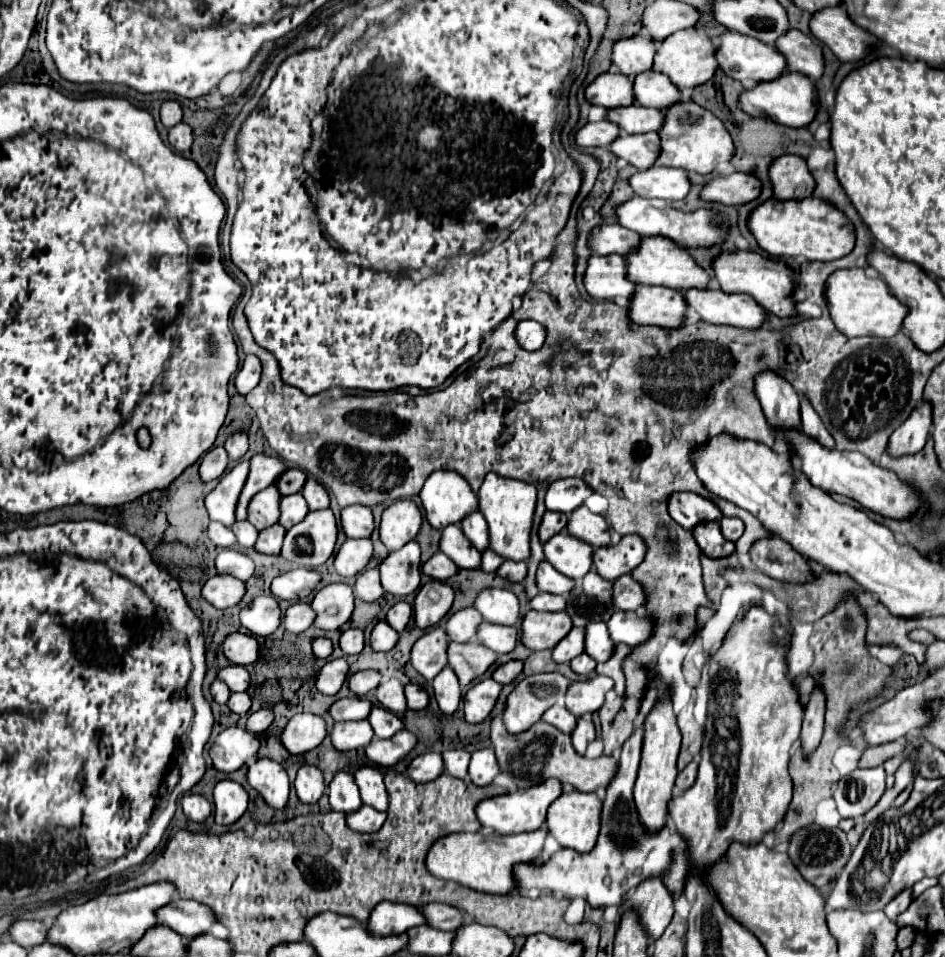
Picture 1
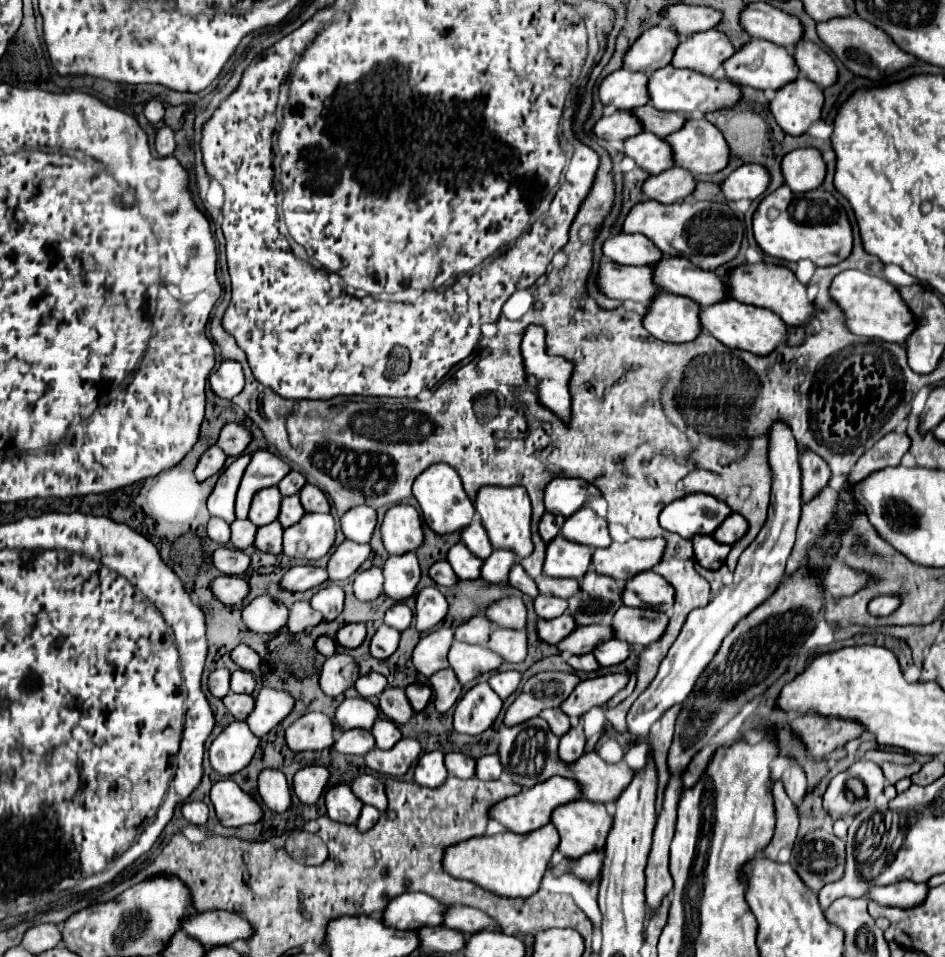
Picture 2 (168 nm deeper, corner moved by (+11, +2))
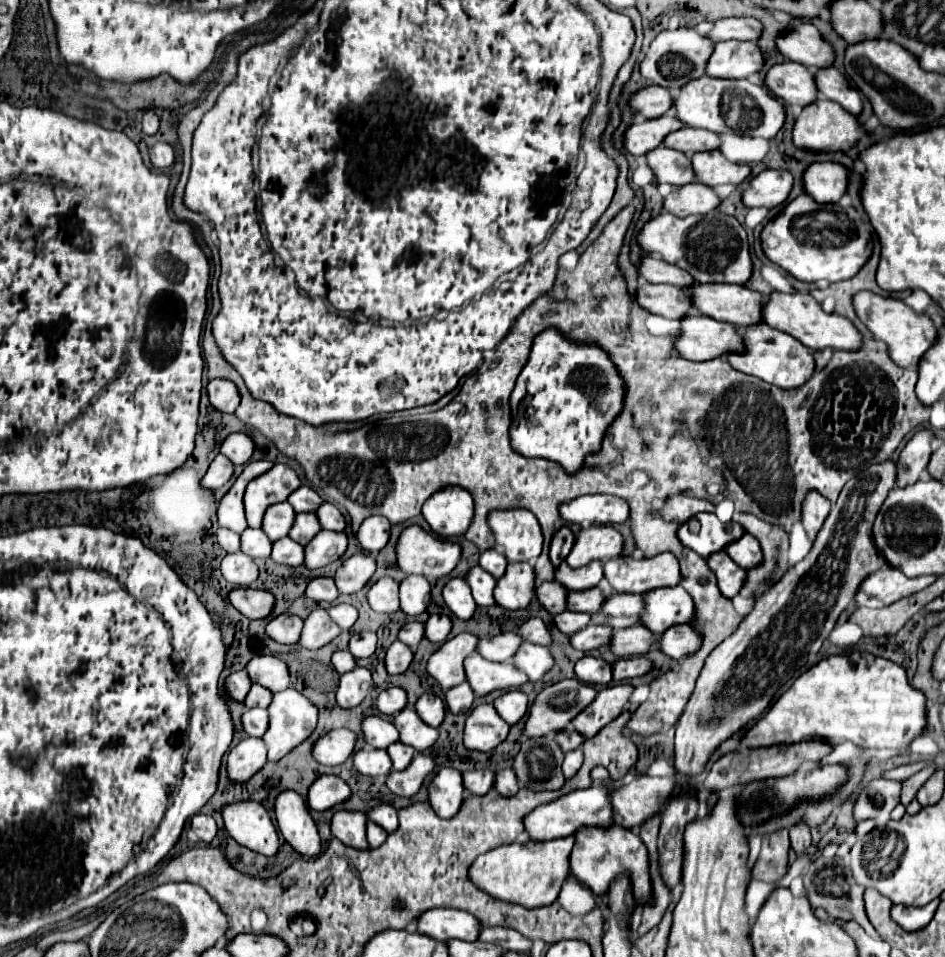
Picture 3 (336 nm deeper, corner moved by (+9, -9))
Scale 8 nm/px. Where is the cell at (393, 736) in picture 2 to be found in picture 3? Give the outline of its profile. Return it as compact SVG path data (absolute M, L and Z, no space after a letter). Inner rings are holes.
M400 741L394 743L394 747L388 749L388 755L390 755L396 771L404 771L404 769L410 765L410 761L414 759L414 753L416 753L416 751L414 751L412 747L406 747L406 745L400 743Z

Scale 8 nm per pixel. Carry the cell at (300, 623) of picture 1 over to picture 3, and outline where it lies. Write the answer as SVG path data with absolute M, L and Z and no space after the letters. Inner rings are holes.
M318 607L304 621L300 645L306 649L320 649L320 647L328 645L330 641L334 641L340 633L342 633L342 629L330 619L326 609Z

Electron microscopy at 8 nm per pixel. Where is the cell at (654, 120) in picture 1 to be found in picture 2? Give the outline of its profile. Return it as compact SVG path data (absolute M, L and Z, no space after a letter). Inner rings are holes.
M646 104L642 108L634 108L630 112L640 120L644 130L654 132L658 138L664 138L664 136L676 132L684 124L684 116L682 114L664 112L664 110L658 110L658 108L650 106L650 104Z

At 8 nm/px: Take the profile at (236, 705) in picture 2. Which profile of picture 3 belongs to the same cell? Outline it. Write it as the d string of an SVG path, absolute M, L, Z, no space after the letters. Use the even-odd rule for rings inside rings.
M248 709L242 717L242 723L244 723L244 731L250 737L262 737L268 729L270 717L268 717L266 709Z

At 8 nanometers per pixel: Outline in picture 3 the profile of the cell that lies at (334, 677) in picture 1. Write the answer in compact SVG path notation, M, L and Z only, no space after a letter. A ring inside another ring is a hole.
M356 667L354 671L340 677L340 687L336 693L338 705L344 709L358 707L374 689L372 673L366 667Z

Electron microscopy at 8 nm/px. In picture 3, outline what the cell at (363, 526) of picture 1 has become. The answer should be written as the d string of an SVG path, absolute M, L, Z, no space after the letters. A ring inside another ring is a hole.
M376 517L374 519L366 519L366 523L362 523L360 531L358 531L358 541L360 545L370 551L370 553L378 553L390 539L390 521Z

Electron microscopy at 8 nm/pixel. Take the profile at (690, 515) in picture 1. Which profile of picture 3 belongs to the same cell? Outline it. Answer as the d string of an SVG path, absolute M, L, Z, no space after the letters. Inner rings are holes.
M698 513L690 521L686 521L678 531L680 541L702 557L726 549L742 535L744 531L738 523L722 523L714 513Z

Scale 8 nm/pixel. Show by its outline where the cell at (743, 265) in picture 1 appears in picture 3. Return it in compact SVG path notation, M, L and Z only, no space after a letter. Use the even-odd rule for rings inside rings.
M774 291L768 301L762 307L762 317L770 327L776 327L794 339L798 339L804 347L810 351L860 351L862 349L862 333L852 325L850 319L836 315L836 313L826 313L818 301L812 299L810 293L794 293L786 295L780 291Z

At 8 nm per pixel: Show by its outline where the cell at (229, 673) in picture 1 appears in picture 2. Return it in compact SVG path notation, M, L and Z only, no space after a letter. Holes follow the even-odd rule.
M236 670L232 672L230 676L230 690L232 692L244 692L244 694L252 694L254 690L254 678L250 672L244 672L244 670Z

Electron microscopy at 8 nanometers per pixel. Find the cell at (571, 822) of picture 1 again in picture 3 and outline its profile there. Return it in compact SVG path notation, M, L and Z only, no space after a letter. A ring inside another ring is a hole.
M610 827L610 831L576 831L576 845L570 855L570 869L572 875L576 875L594 895L606 895L614 879L620 875L628 875L632 881L632 897L636 907L650 905L652 899L652 879L650 879L650 861L648 861L648 849L640 841L638 835L632 831L626 831L624 827Z

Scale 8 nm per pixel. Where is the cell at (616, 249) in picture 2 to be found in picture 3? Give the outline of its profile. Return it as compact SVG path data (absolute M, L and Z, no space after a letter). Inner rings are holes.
M656 255L644 257L638 273L642 277L646 277L648 283L666 283L666 285L676 285L676 287L694 287L696 285L696 279L688 271L684 271L676 265L670 265Z

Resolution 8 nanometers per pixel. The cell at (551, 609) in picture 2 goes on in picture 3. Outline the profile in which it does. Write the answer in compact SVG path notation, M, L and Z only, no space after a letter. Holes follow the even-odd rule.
M564 611L562 615L556 615L554 617L558 629L566 635L574 635L578 631L582 631L584 627L590 625L592 621L592 615L590 613L574 613L574 611Z

